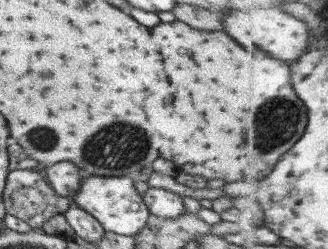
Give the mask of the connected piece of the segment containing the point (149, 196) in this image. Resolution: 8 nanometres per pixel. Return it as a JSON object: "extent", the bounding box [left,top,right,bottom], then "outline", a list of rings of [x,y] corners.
{"extent":[142,187,188,218],"outline":[[[149,187],[142,198],[150,214],[161,218],[179,218],[188,213],[182,197],[162,188]]]}

